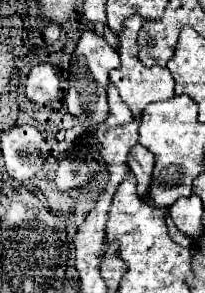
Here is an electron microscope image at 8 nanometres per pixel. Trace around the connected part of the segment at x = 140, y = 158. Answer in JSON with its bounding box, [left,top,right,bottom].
[127,143,153,197]

